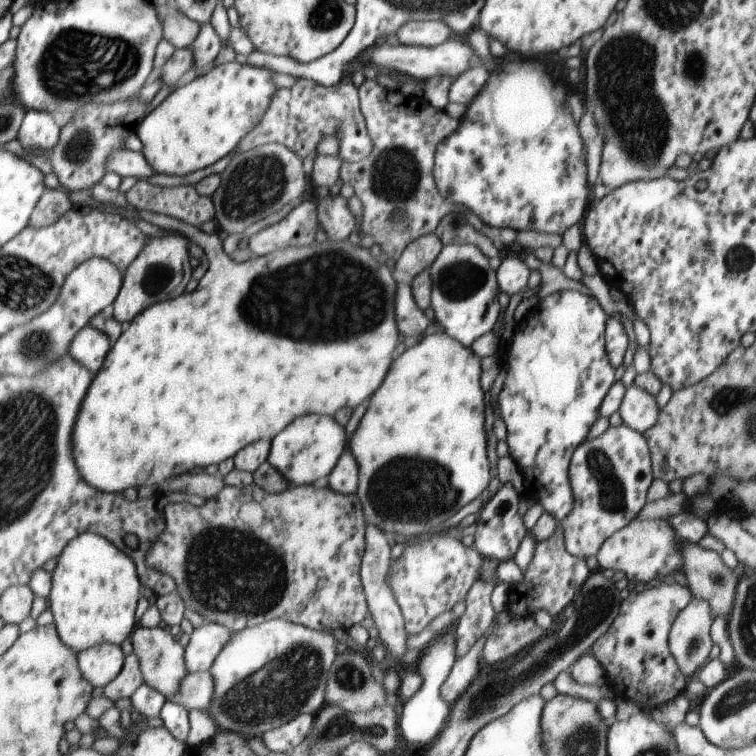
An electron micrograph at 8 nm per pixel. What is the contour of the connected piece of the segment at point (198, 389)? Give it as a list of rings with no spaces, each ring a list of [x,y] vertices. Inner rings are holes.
[[[98,183],[91,190],[91,197],[99,202],[113,204],[114,201],[121,203],[128,211],[133,210],[137,218],[156,225],[163,230],[182,234],[193,243],[199,245],[207,255],[209,266],[206,273],[198,281],[197,288],[192,293],[185,293],[185,296],[177,298],[175,302],[161,302],[155,304],[153,308],[149,306],[147,310],[141,312],[137,319],[129,323],[125,334],[119,338],[119,342],[109,350],[101,370],[92,375],[93,384],[85,396],[85,404],[81,410],[81,420],[77,420],[77,466],[85,480],[93,484],[93,488],[103,490],[103,492],[123,492],[127,488],[138,488],[141,484],[147,484],[147,480],[157,478],[159,484],[173,477],[181,476],[189,471],[203,470],[211,464],[219,464],[222,460],[232,458],[241,448],[247,447],[249,443],[256,443],[257,440],[275,438],[277,434],[284,430],[285,426],[305,414],[323,414],[331,416],[339,408],[357,408],[365,398],[369,398],[377,386],[381,384],[389,362],[391,354],[395,350],[399,332],[395,328],[393,320],[393,296],[396,294],[396,281],[391,275],[392,270],[385,266],[384,260],[369,254],[366,248],[351,244],[347,240],[341,242],[323,242],[314,240],[305,246],[283,248],[277,252],[270,252],[268,255],[251,257],[243,262],[236,262],[234,257],[225,255],[222,248],[222,241],[214,234],[206,234],[199,227],[191,226],[187,222],[181,222],[178,218],[165,216],[165,214],[155,214],[148,210],[137,210],[126,200],[123,192],[109,189]]]

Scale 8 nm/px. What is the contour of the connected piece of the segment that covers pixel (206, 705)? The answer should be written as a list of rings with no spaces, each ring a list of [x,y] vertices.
[[[192,672],[181,682],[179,694],[166,696],[166,702],[175,702],[191,710],[209,711],[213,704],[213,674],[211,672]]]

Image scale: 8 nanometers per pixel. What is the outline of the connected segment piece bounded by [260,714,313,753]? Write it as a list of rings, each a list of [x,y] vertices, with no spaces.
[[[300,714],[287,724],[272,728],[260,737],[262,744],[269,752],[289,753],[301,744],[312,725],[312,715]]]

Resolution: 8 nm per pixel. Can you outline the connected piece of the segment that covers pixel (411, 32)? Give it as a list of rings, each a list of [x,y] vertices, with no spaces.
[[[409,20],[395,32],[395,42],[403,45],[431,47],[445,42],[450,28],[441,21]]]

